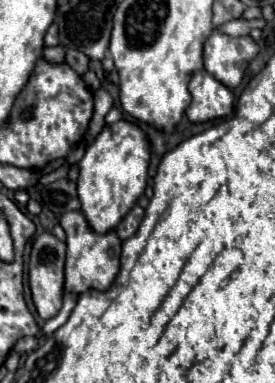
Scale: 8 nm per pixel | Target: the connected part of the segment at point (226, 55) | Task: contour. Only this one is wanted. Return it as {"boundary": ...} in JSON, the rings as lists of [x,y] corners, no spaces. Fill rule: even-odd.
{"boundary":[[[212,32],[204,44],[204,68],[224,80],[228,88],[236,88],[244,76],[248,62],[258,54],[258,44],[252,36],[232,38],[220,32]]]}

